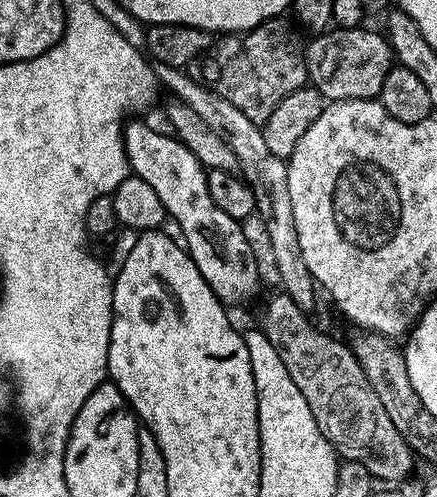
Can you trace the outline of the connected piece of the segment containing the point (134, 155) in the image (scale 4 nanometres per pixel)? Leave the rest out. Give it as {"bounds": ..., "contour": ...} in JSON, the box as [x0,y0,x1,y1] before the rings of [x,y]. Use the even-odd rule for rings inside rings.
{"bounds":[123,122,259,305],"contour":[[[128,122],[124,126],[123,144],[128,168],[141,177],[141,181],[149,181],[149,185],[153,185],[168,216],[179,226],[178,234],[191,254],[191,260],[197,269],[201,269],[201,277],[205,277],[215,296],[227,305],[243,303],[259,291],[259,263],[243,232],[244,224],[217,209],[209,193],[203,164],[174,134],[164,131],[154,131],[147,123]]]}

